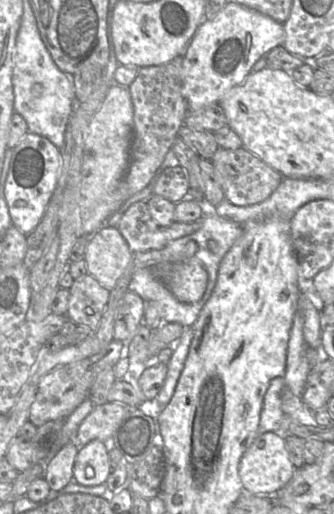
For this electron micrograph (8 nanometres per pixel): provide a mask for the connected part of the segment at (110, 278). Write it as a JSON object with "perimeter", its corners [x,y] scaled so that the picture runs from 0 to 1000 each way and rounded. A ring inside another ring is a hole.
{"perimeter":[[[308,438],[266,461],[251,494],[260,531],[326,568],[395,504],[398,490],[350,444]]]}

